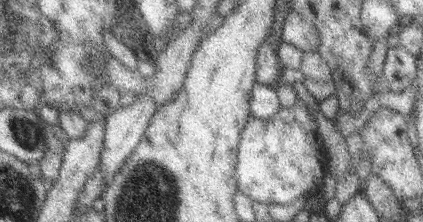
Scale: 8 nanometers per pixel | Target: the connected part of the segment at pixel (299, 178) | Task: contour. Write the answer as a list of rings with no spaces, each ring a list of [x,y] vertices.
[[[296,97],[290,107],[279,106],[277,112],[268,119],[249,117],[239,135],[236,150],[234,176],[236,191],[247,196],[251,201],[264,202],[267,206],[291,205],[296,199],[313,197],[320,193],[321,179],[327,172],[327,150],[317,133],[317,123],[309,113],[307,105]]]

